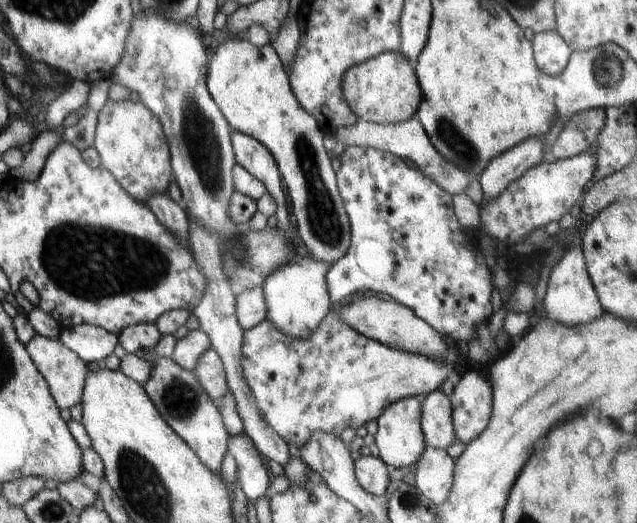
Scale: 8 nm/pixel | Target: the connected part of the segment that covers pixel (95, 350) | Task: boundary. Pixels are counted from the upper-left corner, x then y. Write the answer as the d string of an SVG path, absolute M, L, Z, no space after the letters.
M87 324L61 329L58 338L85 363L103 363L105 358L114 352L119 342L117 335L102 327Z

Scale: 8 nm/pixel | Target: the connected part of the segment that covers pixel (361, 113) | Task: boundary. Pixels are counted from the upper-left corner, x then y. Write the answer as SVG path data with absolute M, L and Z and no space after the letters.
M382 53L362 64L349 68L341 82L343 99L358 120L379 125L396 124L416 116L422 100L413 65L402 54Z

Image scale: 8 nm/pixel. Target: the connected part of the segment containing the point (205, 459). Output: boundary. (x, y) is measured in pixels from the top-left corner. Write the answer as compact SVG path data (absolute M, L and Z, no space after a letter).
M155 358L155 367L150 371L143 389L158 409L166 424L195 452L202 464L209 468L221 480L221 464L228 453L228 441L231 435L226 431L218 404L207 394L196 375L180 368L171 358Z

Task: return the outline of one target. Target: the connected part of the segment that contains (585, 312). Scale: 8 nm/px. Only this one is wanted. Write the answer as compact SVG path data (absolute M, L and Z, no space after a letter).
M575 242L574 246L566 250L566 253L562 255L560 260L558 260L554 268L551 270L546 295L544 296L542 303L544 310L546 310L548 319L568 326L576 326L579 324L592 322L593 320L600 318L604 313L592 281L588 276L587 264L584 260L583 250L581 246L577 246L577 243L579 242Z

